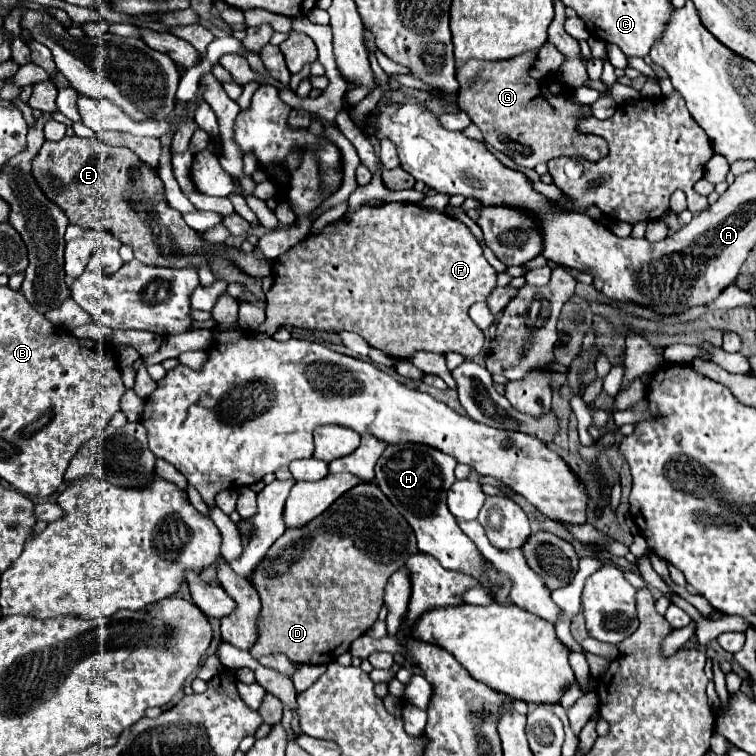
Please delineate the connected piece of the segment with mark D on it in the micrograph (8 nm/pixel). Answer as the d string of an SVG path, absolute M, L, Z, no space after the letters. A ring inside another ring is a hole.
M371 482L355 486L305 526L287 528L251 574L251 584L261 598L257 642L251 648L253 658L281 652L291 662L329 664L337 656L349 652L351 642L363 636L377 620L389 576L405 566L409 556L417 552L419 548L411 526L377 488L377 484Z

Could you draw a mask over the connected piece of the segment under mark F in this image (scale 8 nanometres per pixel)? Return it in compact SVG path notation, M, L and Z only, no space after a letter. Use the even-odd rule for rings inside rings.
M411 202L359 206L343 220L327 224L319 234L303 238L275 260L273 286L267 292L267 320L257 328L257 336L261 340L271 338L283 326L333 334L347 330L397 360L407 360L419 350L459 352L473 358L481 352L485 336L469 318L469 308L479 300L487 300L495 284L495 268L485 260L481 242L463 222Z

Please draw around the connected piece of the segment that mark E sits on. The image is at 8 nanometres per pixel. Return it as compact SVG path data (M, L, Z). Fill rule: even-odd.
M73 136L73 138L63 138L63 140L59 140L59 142L45 142L43 146L41 146L41 150L39 150L39 154L37 154L37 158L33 160L33 176L37 178L37 184L41 186L41 190L45 192L45 196L51 200L51 202L55 202L65 214L67 214L67 218L71 220L71 224L77 224L77 226L83 226L83 228L99 228L99 230L105 230L105 232L111 232L113 236L117 236L123 244L131 244L133 246L133 250L135 250L135 258L139 260L139 262L143 262L143 264L147 264L147 266L165 266L165 268L187 268L187 266L193 266L195 270L199 270L201 268L201 264L203 262L209 262L209 266L211 266L211 260L213 258L227 258L227 260L231 260L241 272L245 272L245 274L249 274L249 276L255 276L255 278L265 278L265 276L269 276L271 274L271 264L269 264L269 260L265 260L265 258L259 258L259 256L255 256L253 252L243 252L243 250L239 250L239 248L231 248L231 246L207 246L207 244L203 244L201 240L199 240L199 236L197 236L197 232L195 230L191 230L185 222L183 222L183 218L181 218L181 214L177 212L177 210L173 210L173 208L169 208L167 206L167 202L165 202L165 198L163 198L163 182L161 182L161 178L157 176L157 174L153 174L147 166L141 166L141 162L137 162L137 156L129 150L129 148L111 148L111 146L103 146L101 142L97 142L97 136L91 136L91 138L77 138L77 136Z

